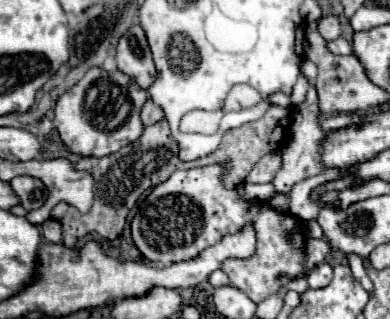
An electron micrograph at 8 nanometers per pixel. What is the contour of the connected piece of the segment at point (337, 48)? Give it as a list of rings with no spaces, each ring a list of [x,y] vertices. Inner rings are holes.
[[[338,37],[336,41],[328,43],[328,51],[334,53],[334,55],[350,55],[352,47],[350,47],[350,43],[344,37]]]

